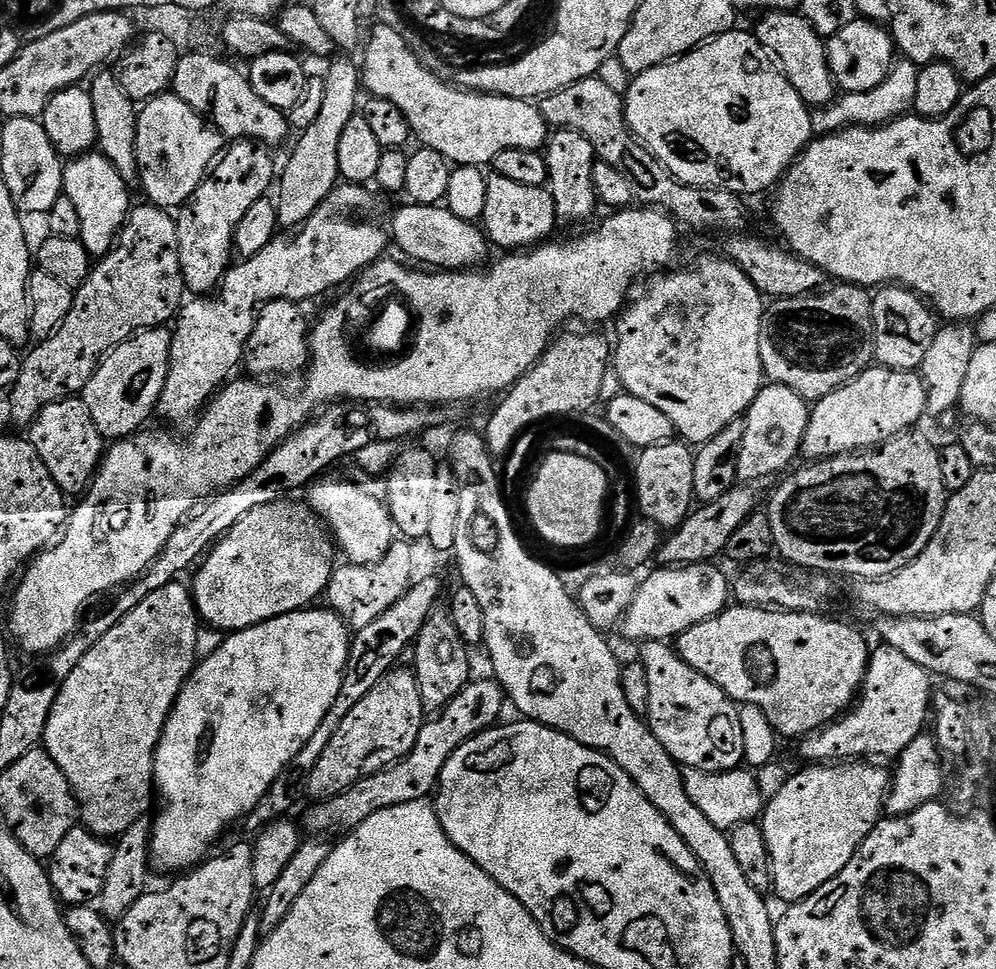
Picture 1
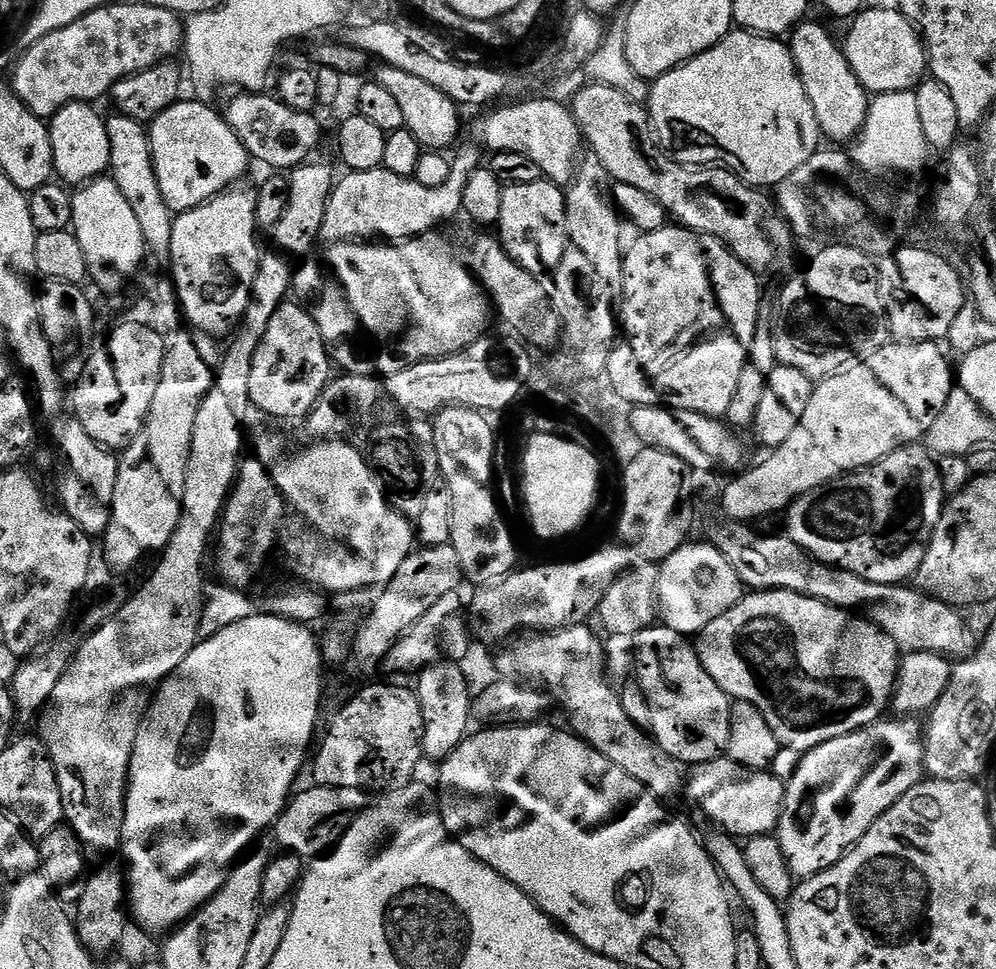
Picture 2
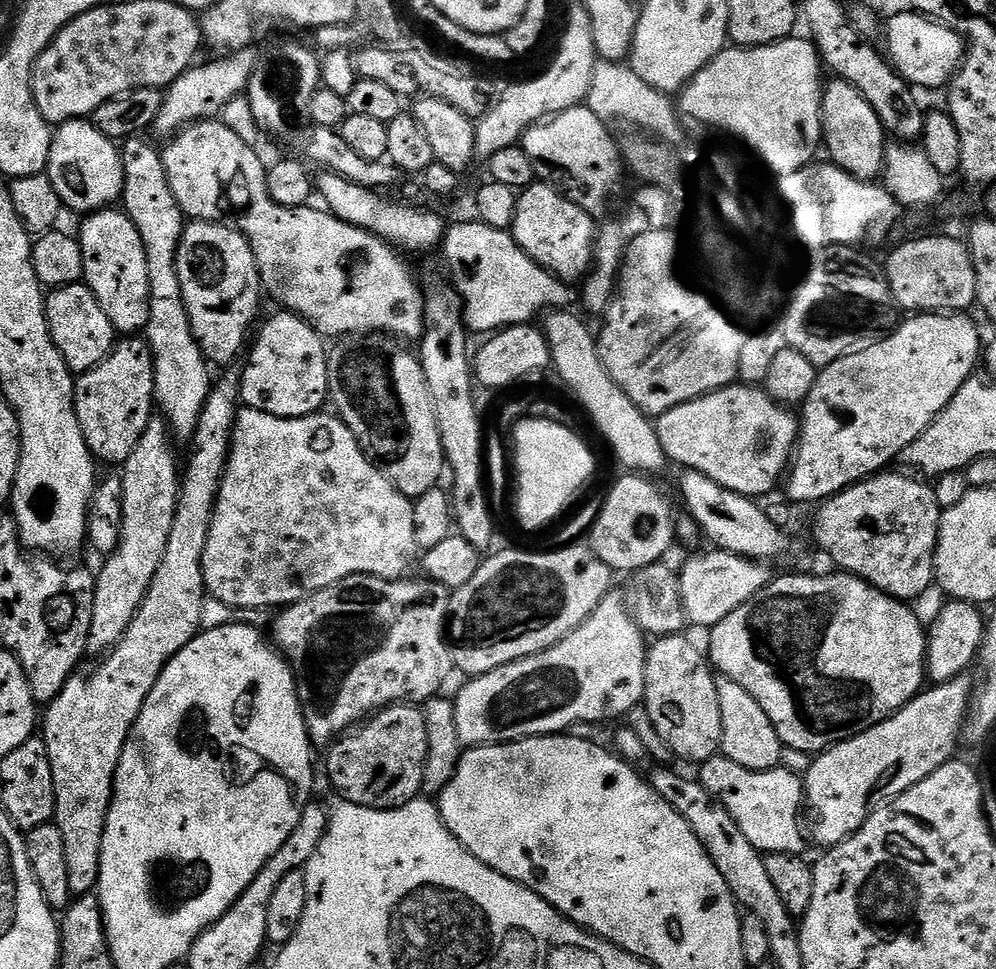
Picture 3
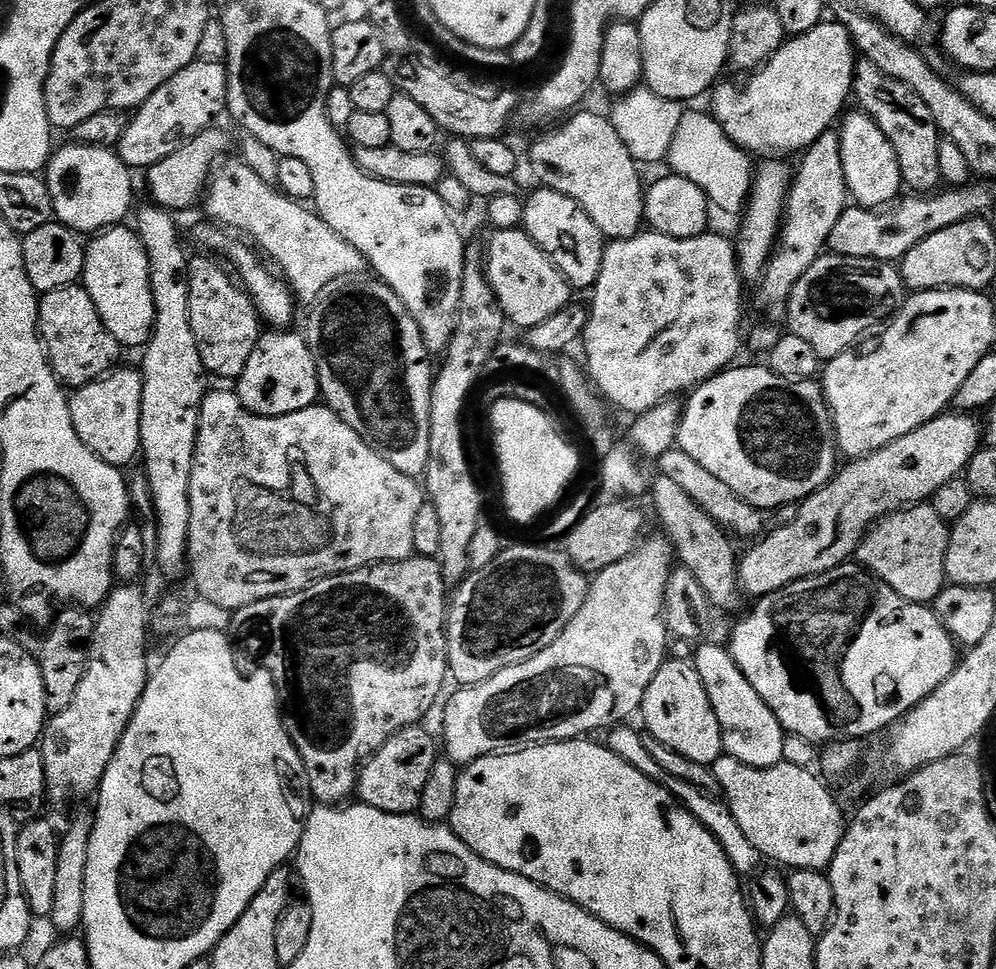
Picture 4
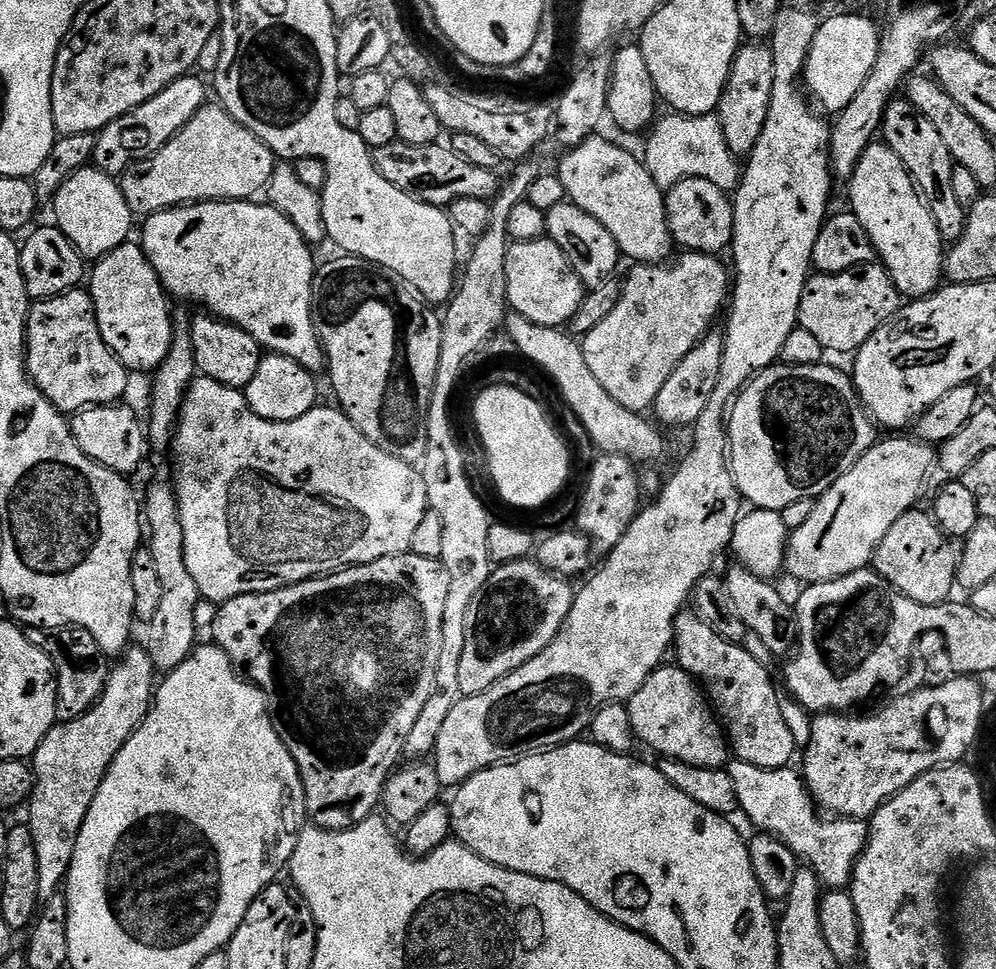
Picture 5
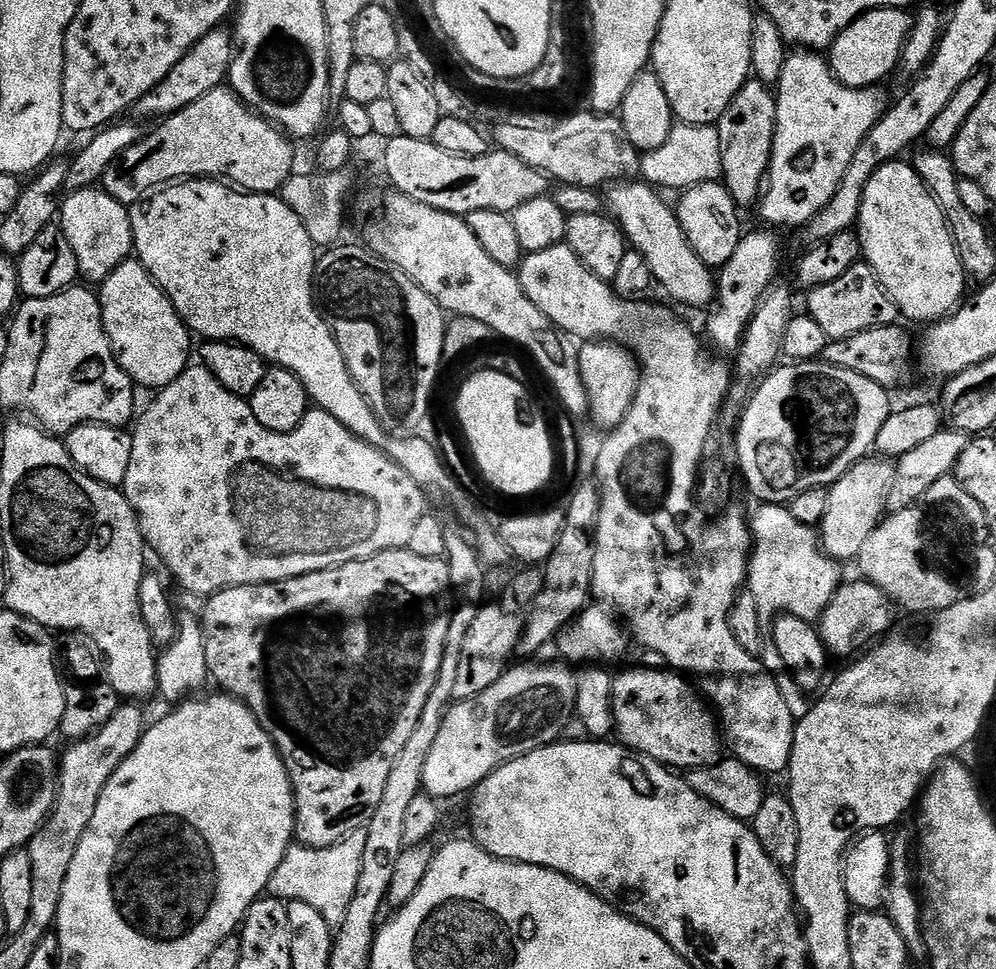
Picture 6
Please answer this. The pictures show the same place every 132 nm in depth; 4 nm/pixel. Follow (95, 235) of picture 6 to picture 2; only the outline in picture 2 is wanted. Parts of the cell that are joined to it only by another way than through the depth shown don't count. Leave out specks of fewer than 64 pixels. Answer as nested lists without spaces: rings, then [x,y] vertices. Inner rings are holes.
[[[88,102],[68,104],[50,121],[52,167],[55,175],[68,186],[86,185],[101,179],[109,171],[110,138],[106,134],[105,117],[99,116],[92,108],[95,107]]]

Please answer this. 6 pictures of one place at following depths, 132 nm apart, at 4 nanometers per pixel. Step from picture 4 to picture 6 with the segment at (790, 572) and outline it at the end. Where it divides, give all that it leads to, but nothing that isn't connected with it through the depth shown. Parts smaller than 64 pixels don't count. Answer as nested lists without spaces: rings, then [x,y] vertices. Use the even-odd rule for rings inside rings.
[[[872,459],[860,460],[841,480],[831,485],[828,493],[830,506],[826,510],[826,518],[819,526],[818,535],[824,552],[833,560],[855,561],[866,538],[870,538],[872,531],[886,515],[888,491],[892,489],[892,479],[896,476],[896,469],[887,459]]]

